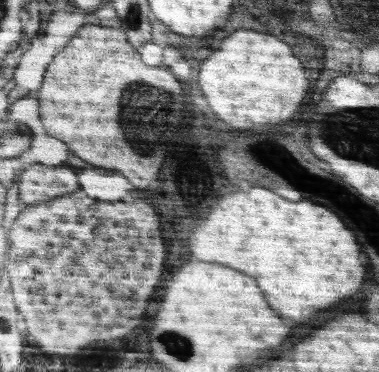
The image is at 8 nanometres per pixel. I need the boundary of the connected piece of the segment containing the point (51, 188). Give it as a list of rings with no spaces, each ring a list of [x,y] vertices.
[[[45,164],[25,165],[18,182],[21,186],[21,199],[29,205],[48,202],[80,190],[78,172],[72,168],[54,168]]]

